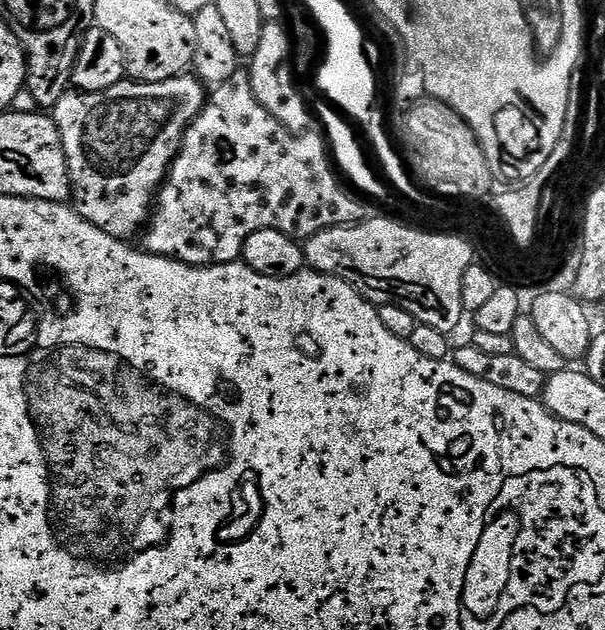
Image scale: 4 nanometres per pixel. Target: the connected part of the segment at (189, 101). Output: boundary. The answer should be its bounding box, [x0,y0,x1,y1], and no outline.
[53,74,205,242]

